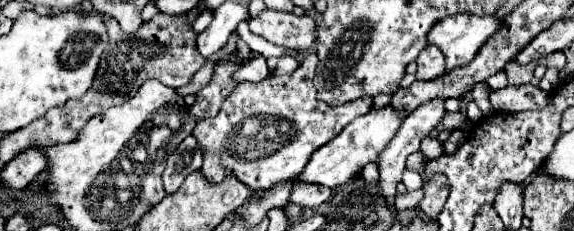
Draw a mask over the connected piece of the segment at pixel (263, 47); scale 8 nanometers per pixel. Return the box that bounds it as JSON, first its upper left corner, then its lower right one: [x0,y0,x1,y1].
[237,22,297,58]

